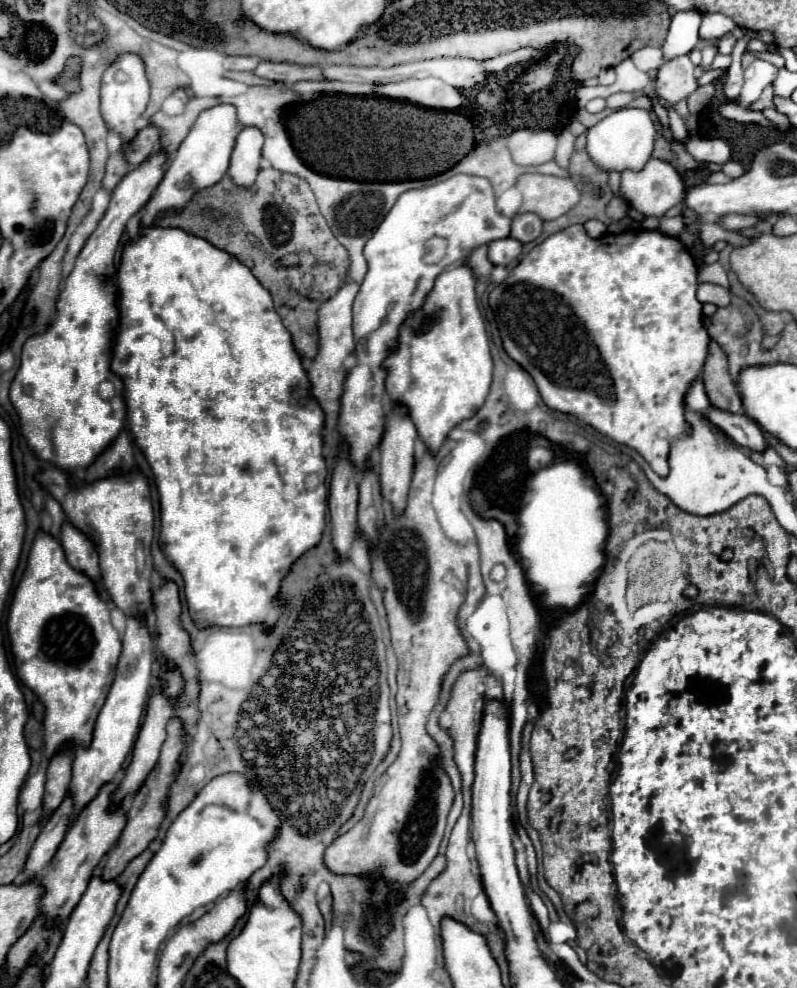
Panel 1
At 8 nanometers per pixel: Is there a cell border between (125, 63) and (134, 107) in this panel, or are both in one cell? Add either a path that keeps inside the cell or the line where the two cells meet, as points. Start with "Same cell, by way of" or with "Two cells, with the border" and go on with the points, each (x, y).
Same cell, by way of (138, 94)

